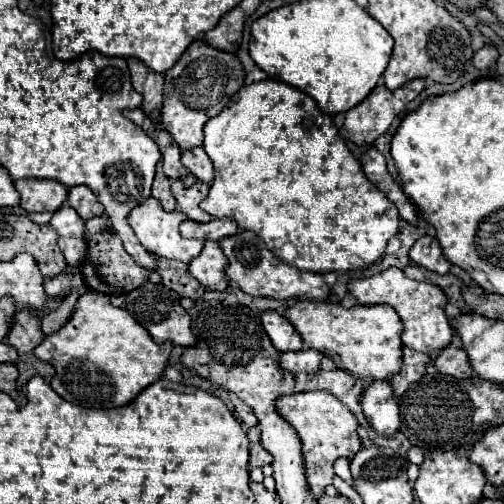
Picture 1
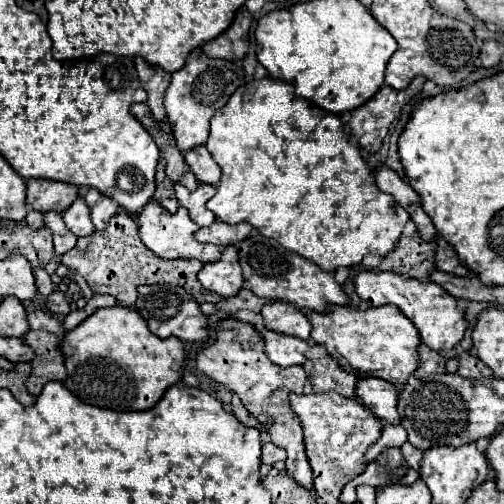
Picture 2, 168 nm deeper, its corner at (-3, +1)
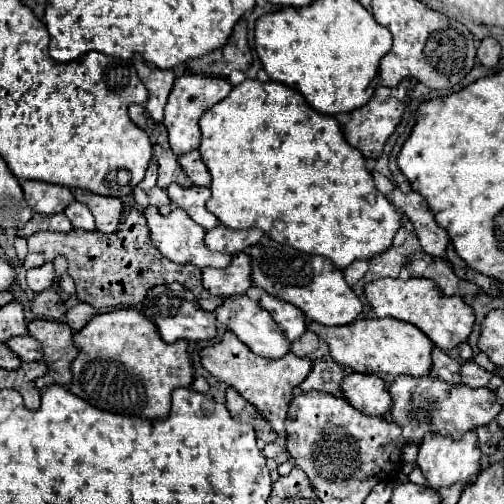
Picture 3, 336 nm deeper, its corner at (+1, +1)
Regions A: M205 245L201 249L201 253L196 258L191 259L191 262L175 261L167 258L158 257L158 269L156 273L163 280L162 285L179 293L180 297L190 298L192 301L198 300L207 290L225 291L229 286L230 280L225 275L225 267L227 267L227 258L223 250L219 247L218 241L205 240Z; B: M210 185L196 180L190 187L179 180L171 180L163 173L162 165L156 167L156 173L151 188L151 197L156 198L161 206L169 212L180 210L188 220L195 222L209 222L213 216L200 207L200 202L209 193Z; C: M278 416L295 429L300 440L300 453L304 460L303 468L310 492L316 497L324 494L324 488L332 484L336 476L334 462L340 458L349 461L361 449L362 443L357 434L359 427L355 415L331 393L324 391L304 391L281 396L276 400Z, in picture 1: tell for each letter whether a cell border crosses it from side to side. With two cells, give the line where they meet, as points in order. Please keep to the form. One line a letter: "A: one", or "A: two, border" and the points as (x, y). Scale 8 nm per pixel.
A: two, border (188, 264), (188, 271), (208, 289)
B: two, border (171, 180), (169, 188), (176, 201), (176, 208)
C: one

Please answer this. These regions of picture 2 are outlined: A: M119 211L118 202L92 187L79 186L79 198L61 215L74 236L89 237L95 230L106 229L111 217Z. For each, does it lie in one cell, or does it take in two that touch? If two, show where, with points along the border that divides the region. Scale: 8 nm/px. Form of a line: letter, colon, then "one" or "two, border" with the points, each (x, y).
A: two, border (79, 198), (89, 207), (91, 222), (95, 229)

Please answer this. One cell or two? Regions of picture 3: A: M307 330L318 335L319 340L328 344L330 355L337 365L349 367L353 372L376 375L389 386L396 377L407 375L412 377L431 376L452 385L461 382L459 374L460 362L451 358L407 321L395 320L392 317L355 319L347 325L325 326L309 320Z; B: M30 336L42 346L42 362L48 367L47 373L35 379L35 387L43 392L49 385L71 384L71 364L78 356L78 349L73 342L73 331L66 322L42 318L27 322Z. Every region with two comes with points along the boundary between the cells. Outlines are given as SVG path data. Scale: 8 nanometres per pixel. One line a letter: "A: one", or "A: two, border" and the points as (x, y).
A: two, border (435, 347), (430, 351), (431, 365), (429, 375)
B: one

